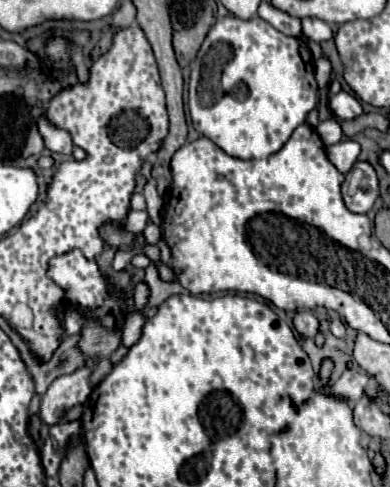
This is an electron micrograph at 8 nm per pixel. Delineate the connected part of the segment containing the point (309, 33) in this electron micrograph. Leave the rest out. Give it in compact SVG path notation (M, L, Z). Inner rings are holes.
M303 18L301 20L301 36L313 42L325 42L333 38L331 26L319 18Z

